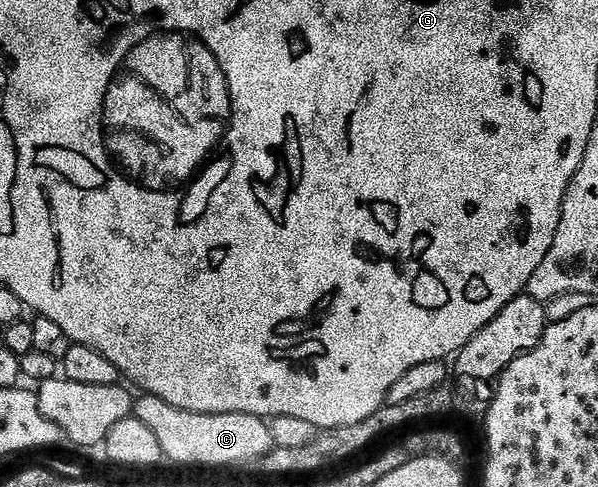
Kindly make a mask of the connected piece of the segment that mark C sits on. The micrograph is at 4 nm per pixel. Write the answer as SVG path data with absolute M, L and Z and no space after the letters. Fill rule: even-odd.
M142 395L135 400L133 417L140 419L160 443L160 451L167 462L175 461L178 465L242 465L245 461L261 462L274 449L274 440L270 430L270 421L248 415L247 413L197 413L172 407L156 395Z

